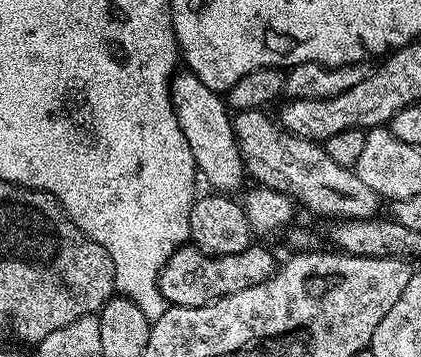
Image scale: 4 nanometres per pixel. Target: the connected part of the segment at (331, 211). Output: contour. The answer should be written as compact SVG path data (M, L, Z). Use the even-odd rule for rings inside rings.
M255 109L236 113L232 119L236 142L244 160L247 176L251 180L253 177L257 186L273 189L276 193L285 193L297 206L305 205L310 212L317 213L320 217L328 217L327 219L366 219L375 217L381 212L379 210L382 205L381 197L374 191L370 191L370 187L366 187L362 179L358 179L355 168L347 169L334 163L334 159L326 155L321 142L302 139L298 135L287 133L273 118L271 121L268 115L265 110Z

